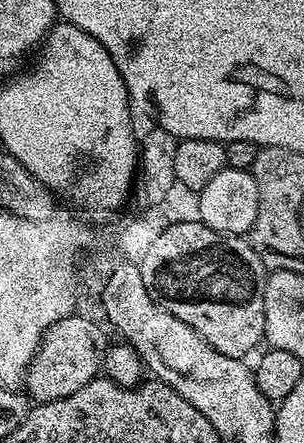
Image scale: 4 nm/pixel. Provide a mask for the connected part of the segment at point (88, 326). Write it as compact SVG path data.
M73 313L67 319L54 321L30 361L23 386L37 404L70 397L70 393L78 393L78 389L101 374L106 354L104 335L94 320L80 314Z

